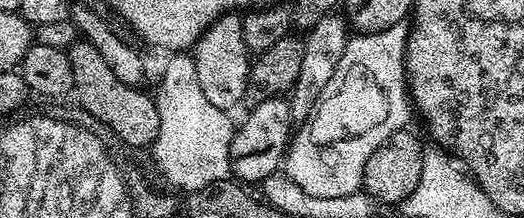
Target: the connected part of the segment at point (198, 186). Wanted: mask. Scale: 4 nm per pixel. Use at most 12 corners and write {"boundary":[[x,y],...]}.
{"boundary":[[194,55],[166,57],[155,160],[172,189],[232,175],[236,125]]}

